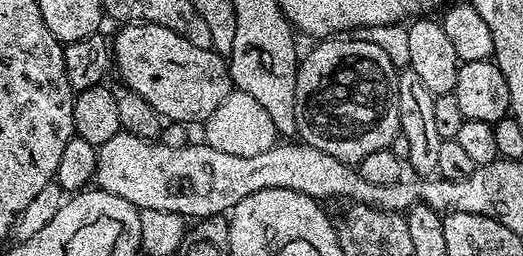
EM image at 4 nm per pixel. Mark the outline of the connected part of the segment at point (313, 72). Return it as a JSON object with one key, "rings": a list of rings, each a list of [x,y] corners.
{"rings":[[[321,39],[309,54],[300,58],[297,66],[297,78],[295,79],[295,119],[297,120],[296,136],[304,144],[315,147],[319,151],[327,151],[327,155],[335,155],[335,159],[345,161],[348,165],[356,166],[367,155],[374,151],[383,151],[390,148],[392,141],[397,133],[401,132],[399,119],[399,95],[397,94],[398,70],[393,70],[393,61],[389,58],[389,53],[381,45],[376,45],[373,41],[345,41],[349,39]]]}

